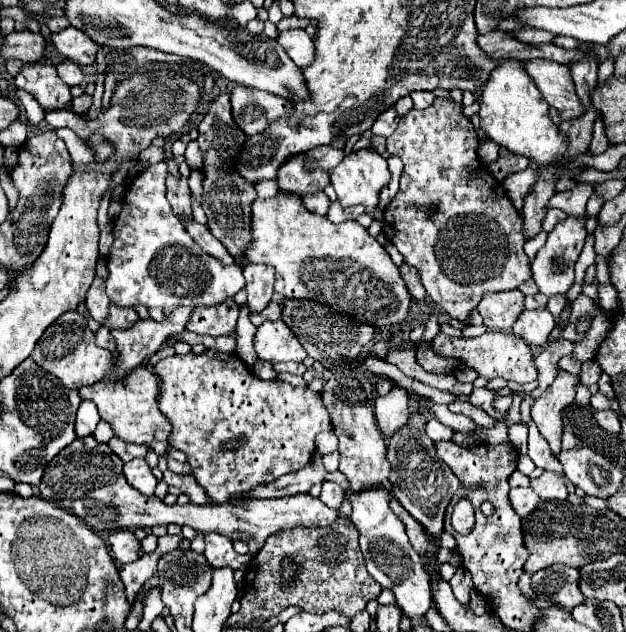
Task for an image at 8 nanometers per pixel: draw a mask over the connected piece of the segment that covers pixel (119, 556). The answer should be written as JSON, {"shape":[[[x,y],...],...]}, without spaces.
{"shape":[[[116,531],[108,537],[110,543],[110,551],[112,557],[124,565],[124,563],[132,563],[138,559],[138,549],[140,549],[140,541],[134,537],[132,531]]]}

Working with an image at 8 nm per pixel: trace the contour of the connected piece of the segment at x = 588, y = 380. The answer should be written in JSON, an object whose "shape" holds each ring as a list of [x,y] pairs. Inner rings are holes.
{"shape":[[[586,361],[584,365],[582,365],[582,373],[580,373],[580,383],[582,385],[586,385],[586,387],[590,387],[590,385],[594,385],[594,383],[598,383],[598,379],[600,379],[600,367],[596,365],[596,361]]]}

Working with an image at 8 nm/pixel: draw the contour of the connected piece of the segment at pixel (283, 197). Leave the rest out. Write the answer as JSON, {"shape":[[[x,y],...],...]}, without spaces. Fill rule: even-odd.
{"shape":[[[280,193],[272,199],[254,201],[252,235],[254,241],[248,245],[244,259],[250,263],[264,263],[276,267],[274,289],[286,299],[314,299],[318,303],[342,311],[342,315],[348,315],[358,323],[366,323],[372,327],[398,325],[408,319],[412,295],[408,293],[406,283],[400,277],[400,269],[392,263],[386,249],[362,225],[358,225],[358,221],[346,221],[334,225],[326,217],[306,211],[298,195]]]}

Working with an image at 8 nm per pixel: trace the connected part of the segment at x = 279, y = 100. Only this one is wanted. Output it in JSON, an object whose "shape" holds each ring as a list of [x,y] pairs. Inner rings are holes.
{"shape":[[[234,87],[232,91],[232,117],[246,135],[264,131],[274,119],[282,119],[290,115],[290,111],[292,105],[286,97],[246,87]]]}

